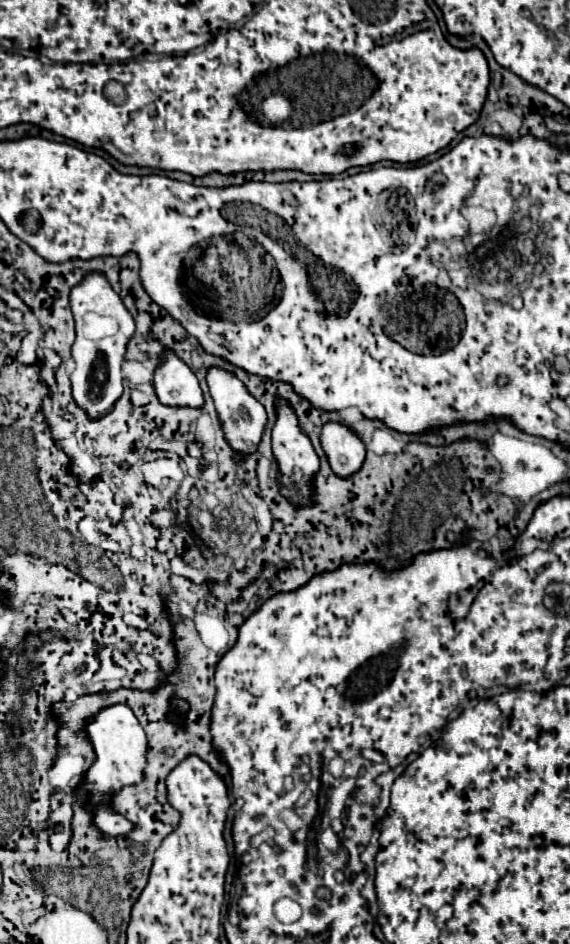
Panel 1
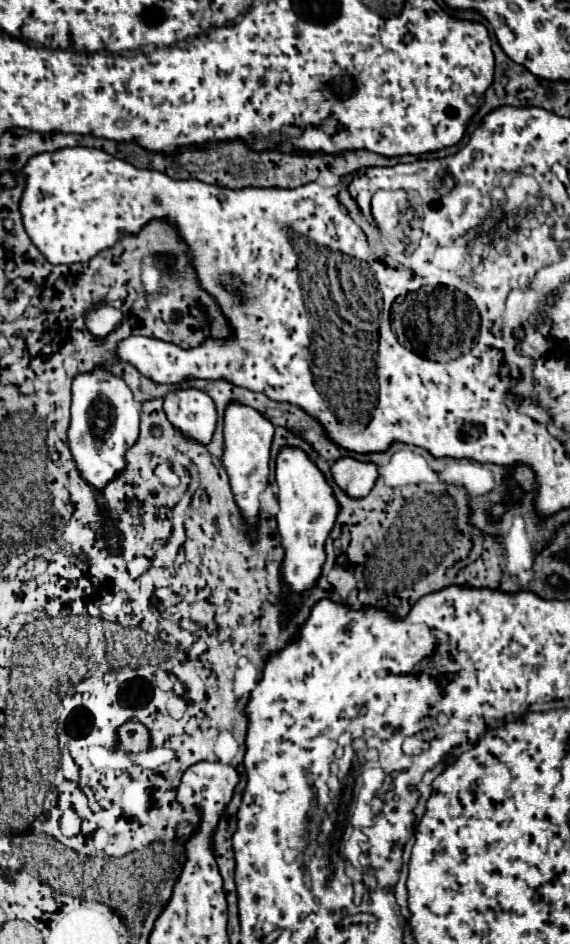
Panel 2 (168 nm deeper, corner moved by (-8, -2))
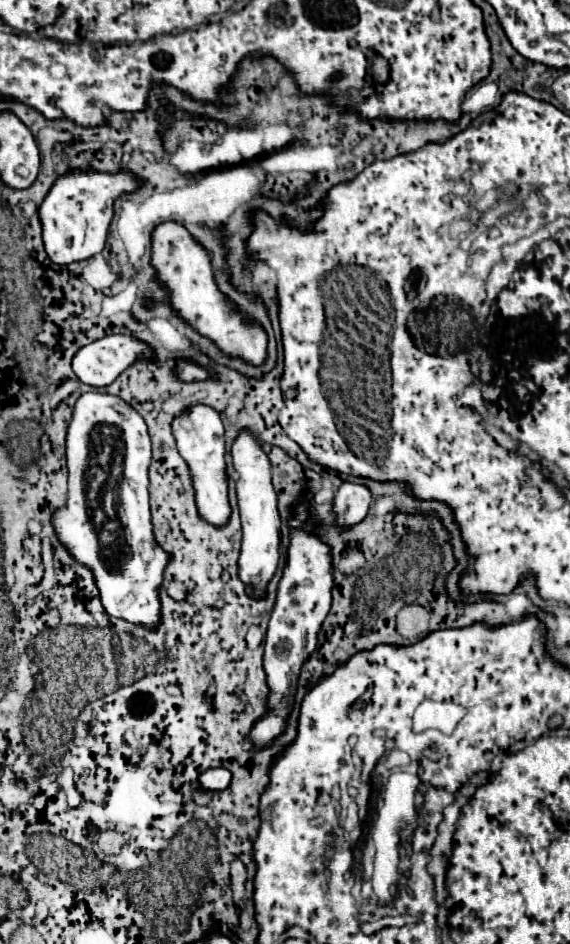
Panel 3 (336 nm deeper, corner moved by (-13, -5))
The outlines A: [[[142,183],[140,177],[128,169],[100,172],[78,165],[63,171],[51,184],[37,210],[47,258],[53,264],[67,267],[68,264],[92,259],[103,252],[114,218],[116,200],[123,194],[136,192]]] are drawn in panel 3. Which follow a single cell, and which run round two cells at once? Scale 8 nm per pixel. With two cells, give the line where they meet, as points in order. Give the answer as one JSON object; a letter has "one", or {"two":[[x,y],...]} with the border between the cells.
{"A":"one"}

